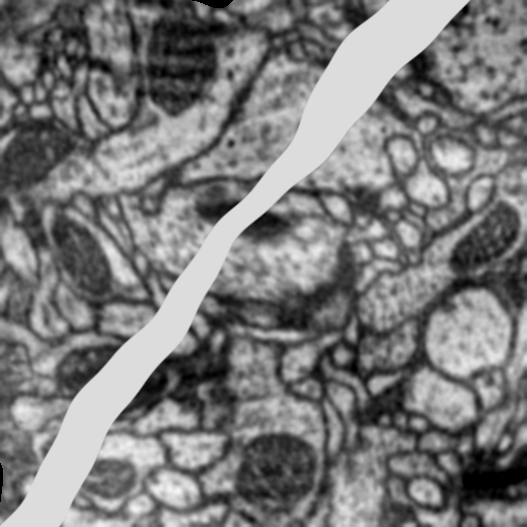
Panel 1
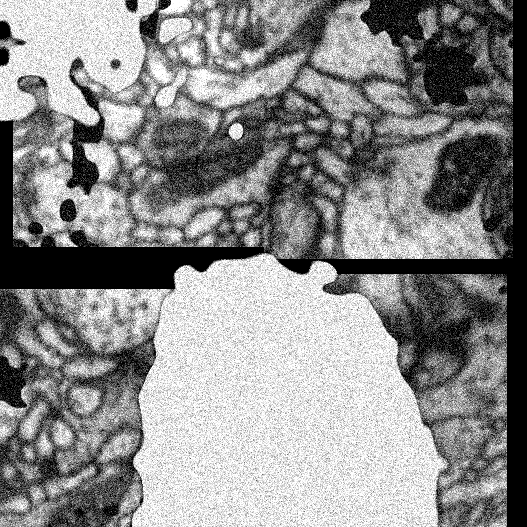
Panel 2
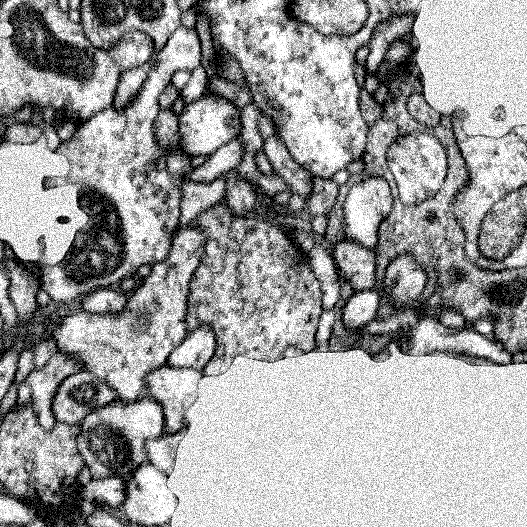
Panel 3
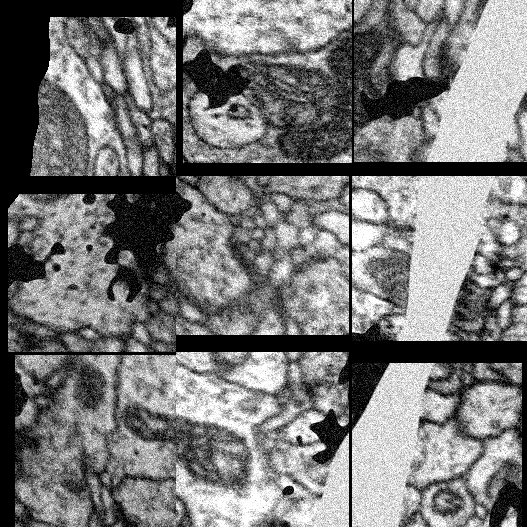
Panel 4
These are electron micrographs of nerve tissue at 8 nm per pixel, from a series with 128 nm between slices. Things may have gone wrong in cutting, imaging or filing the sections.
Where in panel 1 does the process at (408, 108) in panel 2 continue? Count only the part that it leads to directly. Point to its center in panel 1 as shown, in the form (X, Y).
(492, 392)

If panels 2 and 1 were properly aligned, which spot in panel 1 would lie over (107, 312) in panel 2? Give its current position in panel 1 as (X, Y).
(481, 70)

